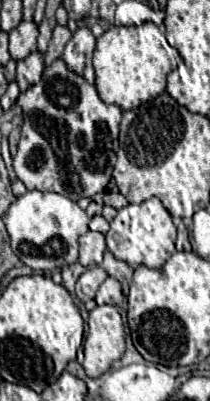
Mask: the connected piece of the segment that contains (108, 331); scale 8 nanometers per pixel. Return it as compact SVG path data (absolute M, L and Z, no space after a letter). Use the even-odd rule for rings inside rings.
M96 306L88 318L90 332L83 343L82 366L88 378L102 376L114 360L120 360L126 350L122 316L116 306Z

